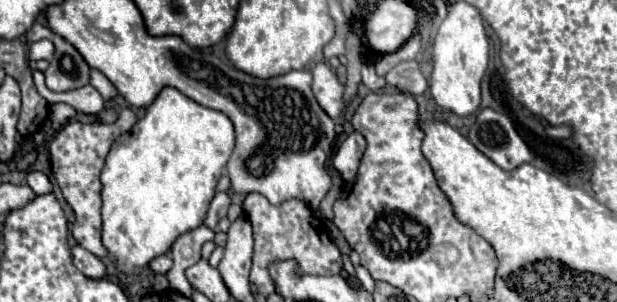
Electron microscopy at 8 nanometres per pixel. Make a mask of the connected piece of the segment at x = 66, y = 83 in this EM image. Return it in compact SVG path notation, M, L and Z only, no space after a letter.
M49 30L45 32L45 36L55 44L55 56L49 62L49 68L45 72L47 88L53 92L67 92L89 84L91 68L83 60L83 56L77 52L77 48Z

